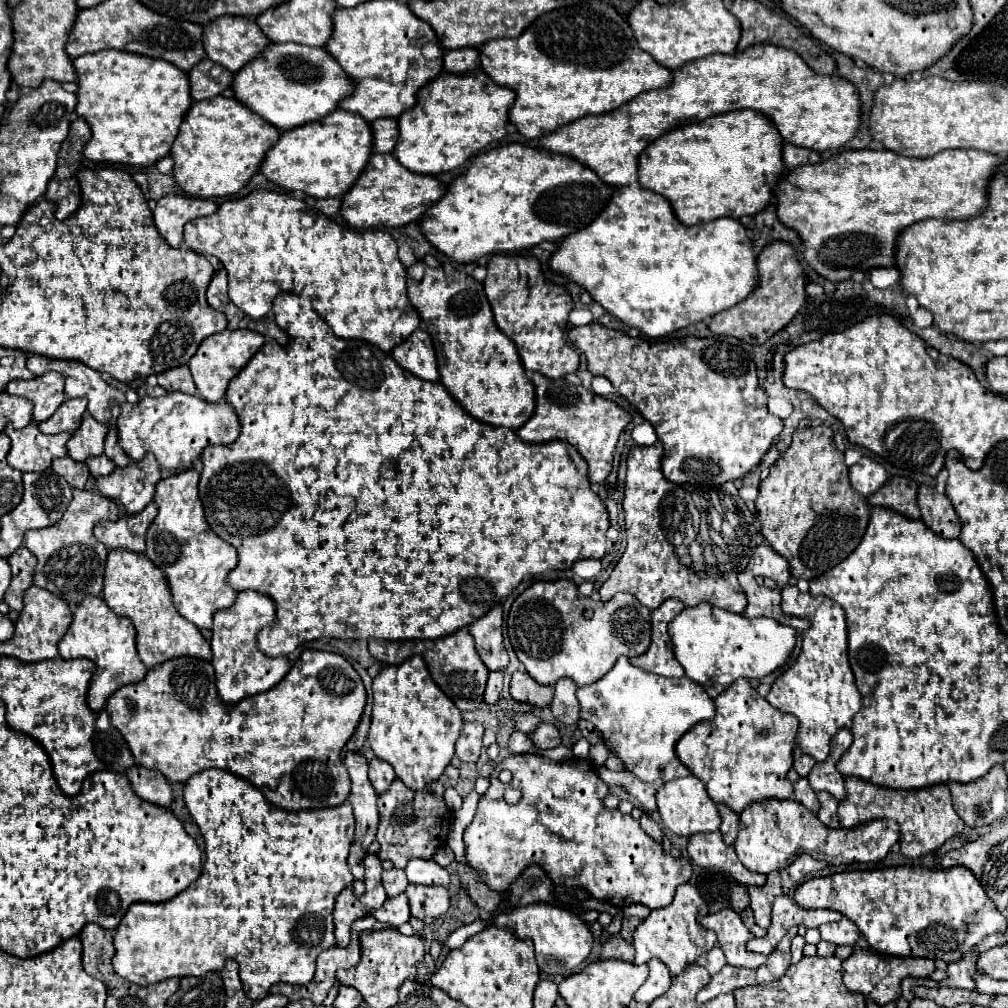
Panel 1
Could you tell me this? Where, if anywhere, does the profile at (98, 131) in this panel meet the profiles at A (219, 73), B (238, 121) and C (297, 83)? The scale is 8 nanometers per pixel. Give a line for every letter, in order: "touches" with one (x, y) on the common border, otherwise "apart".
A: touches (190, 87)
B: touches (179, 127)
C: apart

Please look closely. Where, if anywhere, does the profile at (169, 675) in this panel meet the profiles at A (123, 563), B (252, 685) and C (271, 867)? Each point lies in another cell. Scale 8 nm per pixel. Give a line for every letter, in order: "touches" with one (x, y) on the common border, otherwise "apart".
A: touches (181, 655)
B: touches (244, 697)
C: touches (262, 793)

